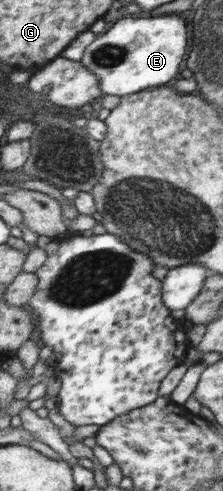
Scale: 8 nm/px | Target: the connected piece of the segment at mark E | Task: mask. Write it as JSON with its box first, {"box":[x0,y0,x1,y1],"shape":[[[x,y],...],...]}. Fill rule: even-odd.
{"box":[79,16,185,96],"shape":[[[157,16],[157,18],[125,18],[95,36],[87,46],[79,62],[95,74],[97,84],[103,94],[113,96],[131,95],[131,92],[145,91],[151,86],[163,86],[173,80],[179,72],[181,56],[185,54],[185,26],[177,16]]]}

